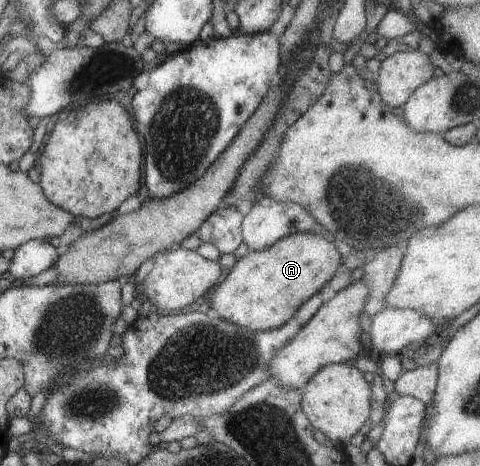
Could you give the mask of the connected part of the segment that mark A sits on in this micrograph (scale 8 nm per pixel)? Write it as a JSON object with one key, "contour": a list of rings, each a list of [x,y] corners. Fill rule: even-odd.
{"contour":[[[299,232],[276,240],[269,248],[248,251],[235,261],[223,282],[207,295],[210,313],[251,332],[273,330],[293,318],[303,302],[317,294],[342,269],[334,244],[315,232]]]}

